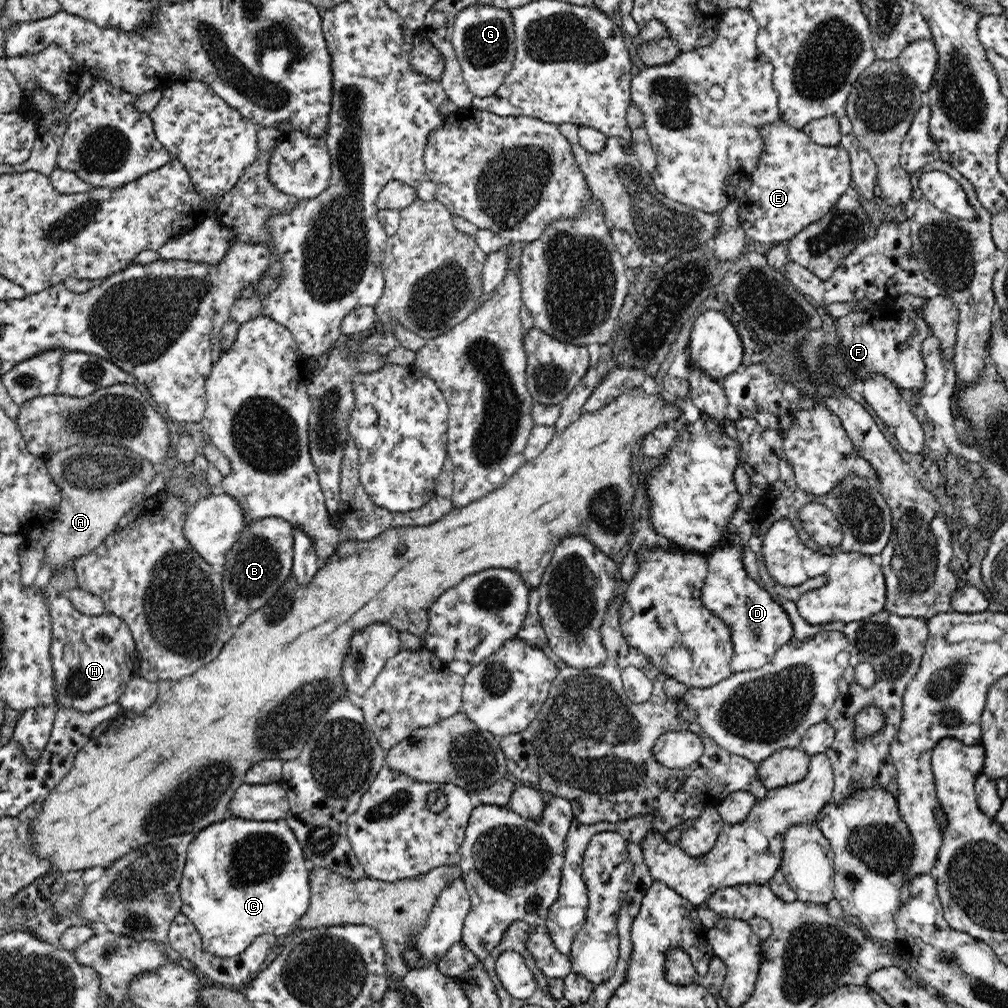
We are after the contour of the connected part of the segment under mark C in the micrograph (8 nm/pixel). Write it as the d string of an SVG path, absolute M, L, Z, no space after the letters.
M229 817L220 822L212 822L208 826L204 826L200 832L195 834L194 840L190 842L187 850L187 860L183 869L182 881L179 885L179 892L182 906L181 911L196 927L196 931L200 933L203 947L214 956L229 956L242 954L250 943L260 935L276 935L277 937L289 935L300 918L306 914L311 901L310 874L311 870L306 868L306 858L304 857L302 847L296 838L292 829L288 826L285 819L282 820L246 820L245 818Z

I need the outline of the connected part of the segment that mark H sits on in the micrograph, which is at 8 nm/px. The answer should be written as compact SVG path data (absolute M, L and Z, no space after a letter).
M59 593L48 603L52 623L50 657L58 706L89 713L118 703L128 682L138 676L142 659L129 626L108 612L96 616L78 612L66 594Z

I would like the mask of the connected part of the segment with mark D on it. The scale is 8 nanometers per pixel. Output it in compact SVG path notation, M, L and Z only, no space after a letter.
M738 547L710 552L707 556L708 572L701 596L703 605L721 618L731 630L733 658L730 666L733 672L763 667L772 660L782 644L794 637L794 629L786 611L770 592L750 578L740 556L742 551Z

